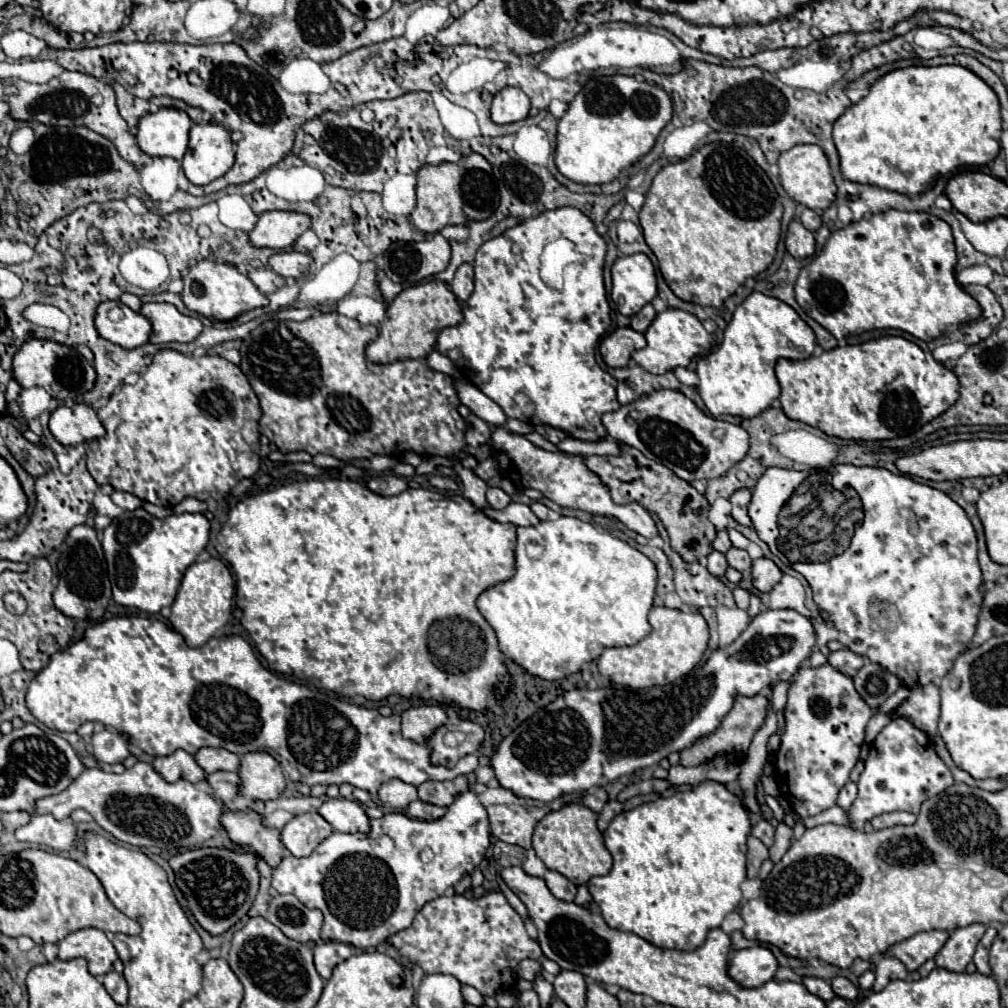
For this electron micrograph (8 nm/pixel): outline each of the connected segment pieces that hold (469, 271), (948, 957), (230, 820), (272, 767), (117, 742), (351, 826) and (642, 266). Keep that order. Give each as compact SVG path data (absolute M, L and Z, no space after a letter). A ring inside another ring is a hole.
M461 264L461 268L457 268L455 278L451 282L451 290L461 302L471 296L473 292L473 266L471 264Z
M969 924L965 928L957 928L945 946L937 954L937 966L953 970L953 972L963 972L965 966L973 960L975 948L985 934L987 926L985 924Z
M251 810L225 812L221 822L233 842L257 852L257 856L265 858L271 866L277 866L281 862L283 844L279 842L279 832L273 828L265 828L259 822L259 814Z
M247 752L241 756L237 770L241 784L239 794L253 800L273 800L285 790L281 764L267 752Z
M101 730L101 732L93 734L91 746L93 746L93 756L97 762L117 764L129 756L125 736L117 734L113 730Z
M335 798L335 800L327 800L319 814L337 830L337 832L345 832L345 834L367 834L369 832L369 816L367 812L351 800L345 798Z
M645 254L621 256L611 268L613 290L610 297L614 302L624 299L618 310L627 316L637 314L647 302L657 296L657 280L653 262Z

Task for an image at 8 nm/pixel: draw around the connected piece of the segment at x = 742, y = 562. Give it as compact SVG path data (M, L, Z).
M729 548L727 554L725 554L729 566L733 566L735 570L743 572L743 570L749 570L751 568L751 558L745 550L739 550L739 548Z

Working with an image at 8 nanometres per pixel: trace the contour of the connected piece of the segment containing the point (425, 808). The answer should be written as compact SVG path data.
M415 800L415 802L411 802L407 806L407 814L411 818L419 818L419 820L437 820L437 818L441 818L445 814L445 808L439 808L439 806Z

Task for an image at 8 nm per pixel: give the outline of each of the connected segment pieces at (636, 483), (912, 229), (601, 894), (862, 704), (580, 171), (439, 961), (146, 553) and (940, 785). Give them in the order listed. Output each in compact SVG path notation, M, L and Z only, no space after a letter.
M623 446L621 456L583 456L583 462L609 488L609 494L615 504L637 502L645 510L655 512L663 520L671 536L673 550L679 552L683 560L693 562L713 552L711 542L717 530L707 520L709 502L689 482L681 480L673 470L645 458L637 448L631 446Z
M887 210L835 230L823 250L801 268L795 282L795 298L807 316L827 328L837 340L863 330L897 328L927 342L951 326L975 320L981 314L979 304L957 284L955 264L957 256L947 222L925 212Z
M711 780L701 782L697 788L693 788L693 790L689 790L689 792L677 792L677 794L673 794L673 796L669 796L669 798L657 798L657 800L647 802L647 804L641 804L641 806L629 810L629 812L617 814L617 816L611 820L609 828L605 830L605 834L603 834L603 836L605 836L605 846L607 846L607 850L609 850L611 856L613 856L613 868L611 868L611 872L605 874L605 876L595 876L595 878L591 878L589 884L587 884L587 888L589 888L591 896L593 896L593 900L599 904L601 914L603 914L605 922L607 922L611 928L623 930L623 932L633 932L633 934L645 938L647 942L651 942L651 944L655 944L655 946L659 946L659 948L695 950L695 948L699 948L699 946L705 942L707 932L709 932L711 928L721 926L723 918L725 918L729 912L733 912L733 910L739 906L739 902L741 902L741 882L745 880L745 854L747 854L747 844L745 844L745 840L747 840L749 830L751 830L749 814L747 814L747 810L743 808L741 800L739 800L735 794L731 794L731 792L727 790L727 786L723 786L723 784L717 784L717 782L711 782Z
M831 664L825 666L803 666L787 692L787 704L785 704L785 732L781 734L781 746L777 750L777 772L781 778L779 786L781 786L781 794L785 796L785 800L789 800L789 804L793 806L793 810L801 816L801 818L809 818L815 816L827 808L831 808L837 800L839 790L849 782L849 774L853 770L853 766L859 760L859 752L861 752L861 744L865 738L865 726L871 720L871 716L883 712L889 714L893 712L897 706L901 706L911 694L909 686L901 686L889 700L885 700L879 708L871 708L855 690L853 678L839 672L837 668L833 668Z
M621 74L593 78L569 104L565 116L559 118L555 164L559 172L573 182L583 182L583 184L611 182L619 176L621 170L629 168L633 162L637 162L643 154L647 154L653 148L659 132L669 120L671 120L671 98L663 88Z
M495 890L471 900L463 894L435 898L417 912L413 926L389 936L387 942L399 952L405 966L417 966L423 974L453 974L461 984L469 984L491 998L499 990L515 988L515 968L521 960L543 956L537 940L527 934L523 918Z
M139 508L135 512L123 512L121 516L113 518L111 524L103 530L103 550L107 558L107 576L111 582L113 600L121 606L133 606L149 614L157 614L161 608L171 606L177 596L183 572L197 560L199 552L207 546L207 540L209 540L209 520L203 514L185 512L185 514L171 514L161 520Z
M893 718L871 744L869 756L865 760L865 770L857 782L859 794L849 808L851 828L861 830L863 824L883 812L905 810L919 814L925 800L941 794L953 784L953 774L947 764L937 756L933 742L925 732L909 724L905 718Z

